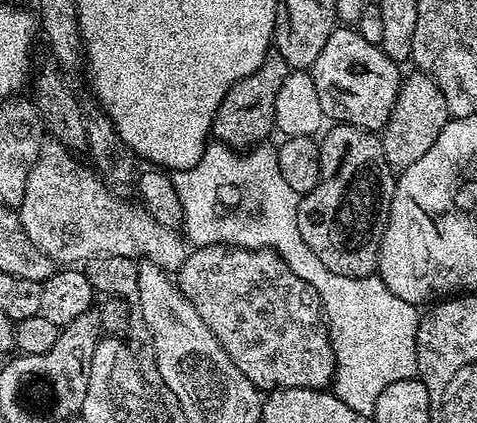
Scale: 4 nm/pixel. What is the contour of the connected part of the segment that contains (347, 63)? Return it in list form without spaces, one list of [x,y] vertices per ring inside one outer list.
[[[335,27],[312,69],[323,117],[330,122],[351,124],[368,132],[381,133],[392,114],[392,106],[404,79],[403,73],[398,72],[401,72],[400,65],[388,58],[381,46],[360,38],[353,27]]]

